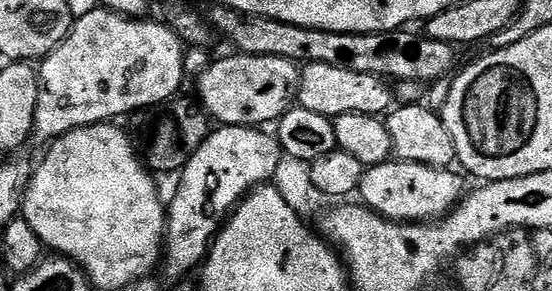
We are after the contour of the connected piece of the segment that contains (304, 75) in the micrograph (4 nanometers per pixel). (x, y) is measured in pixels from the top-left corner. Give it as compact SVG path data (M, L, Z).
M305 63L301 67L298 75L298 92L296 102L301 109L308 112L320 112L320 116L331 120L344 116L345 114L373 114L382 116L391 109L390 94L392 98L392 90L390 90L385 81L377 78L375 74L365 74L364 72L348 72L348 68L332 68L332 64L312 64Z

